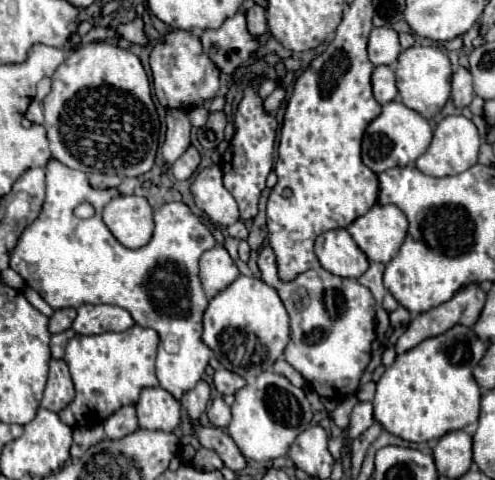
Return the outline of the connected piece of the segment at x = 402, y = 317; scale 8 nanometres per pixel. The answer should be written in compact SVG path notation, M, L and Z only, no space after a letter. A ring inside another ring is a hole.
M400 305L396 311L390 313L390 323L392 323L394 329L398 329L398 327L402 327L402 325L408 325L410 319L412 319L412 317L410 317L408 309L404 309L402 305Z

